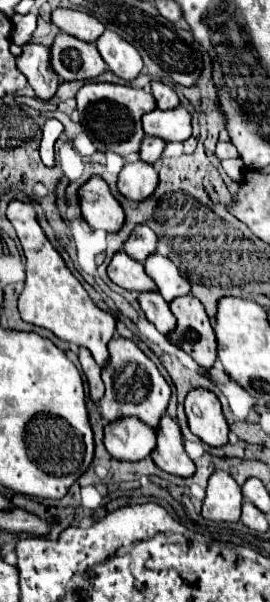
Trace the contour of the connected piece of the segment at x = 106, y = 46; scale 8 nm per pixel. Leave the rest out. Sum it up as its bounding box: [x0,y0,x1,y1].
[96,31,142,81]

